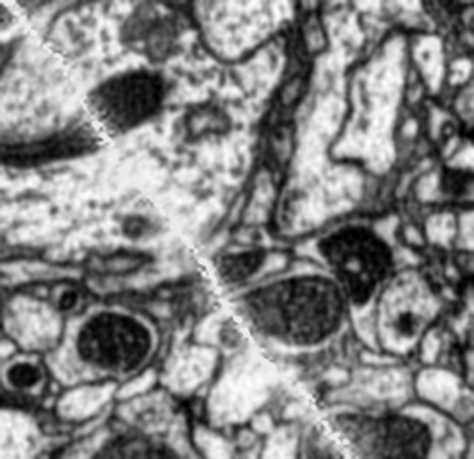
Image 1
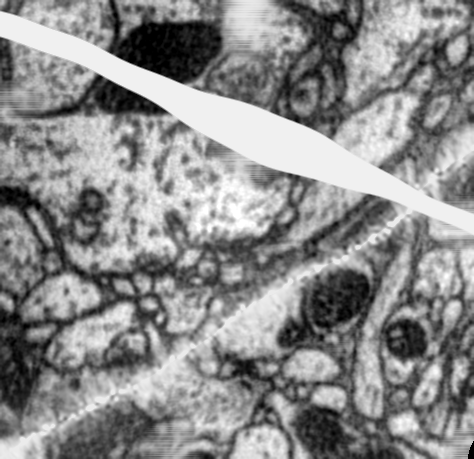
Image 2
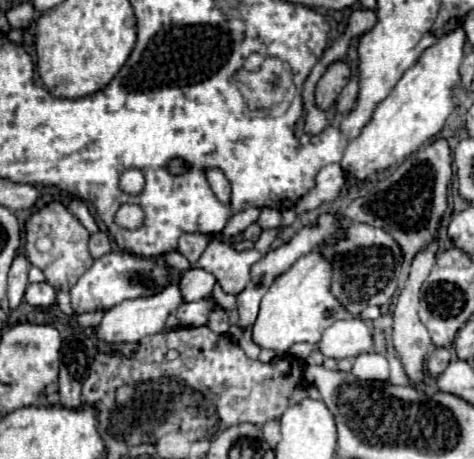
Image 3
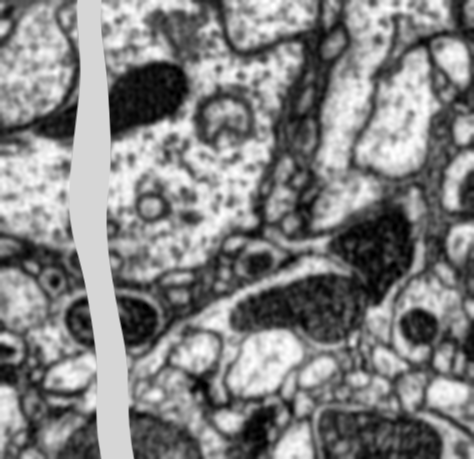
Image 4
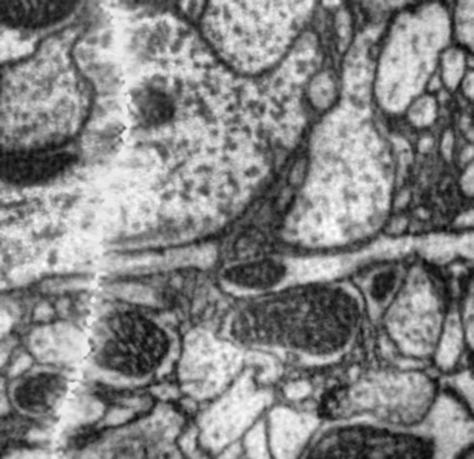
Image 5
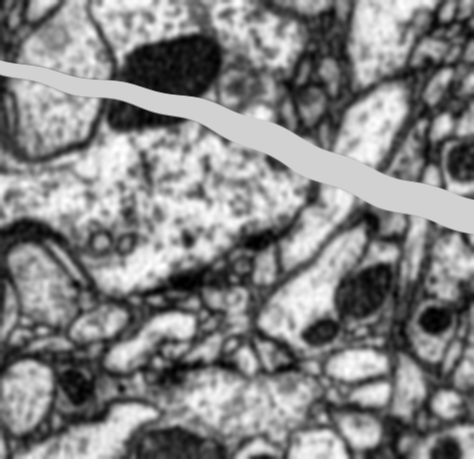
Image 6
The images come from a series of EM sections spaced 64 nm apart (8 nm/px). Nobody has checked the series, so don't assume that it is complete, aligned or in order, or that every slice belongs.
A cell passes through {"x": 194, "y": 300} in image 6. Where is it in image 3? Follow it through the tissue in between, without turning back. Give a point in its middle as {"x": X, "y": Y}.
{"x": 196, "y": 283}

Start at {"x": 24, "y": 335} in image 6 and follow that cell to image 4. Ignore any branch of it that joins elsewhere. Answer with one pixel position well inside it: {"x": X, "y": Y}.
{"x": 6, "y": 348}

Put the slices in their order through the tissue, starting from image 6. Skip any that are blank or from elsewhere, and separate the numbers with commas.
6, 2, 3, 4, 1, 5

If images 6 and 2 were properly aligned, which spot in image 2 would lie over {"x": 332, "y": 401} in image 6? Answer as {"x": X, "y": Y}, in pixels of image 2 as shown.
{"x": 288, "y": 404}

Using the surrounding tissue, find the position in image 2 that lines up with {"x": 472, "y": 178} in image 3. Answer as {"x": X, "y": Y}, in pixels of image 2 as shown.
{"x": 450, "y": 198}

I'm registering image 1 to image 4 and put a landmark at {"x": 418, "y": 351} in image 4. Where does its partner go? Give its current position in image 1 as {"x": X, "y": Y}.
{"x": 405, "y": 348}

